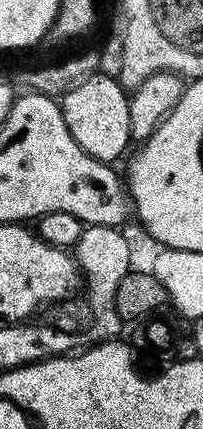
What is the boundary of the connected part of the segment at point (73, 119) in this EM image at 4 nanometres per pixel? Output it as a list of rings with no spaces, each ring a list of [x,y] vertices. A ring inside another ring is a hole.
[[[95,74],[81,85],[75,85],[62,97],[64,121],[78,146],[86,150],[96,160],[116,162],[116,159],[129,151],[128,144],[133,143],[130,130],[130,96],[119,80],[103,74]]]

